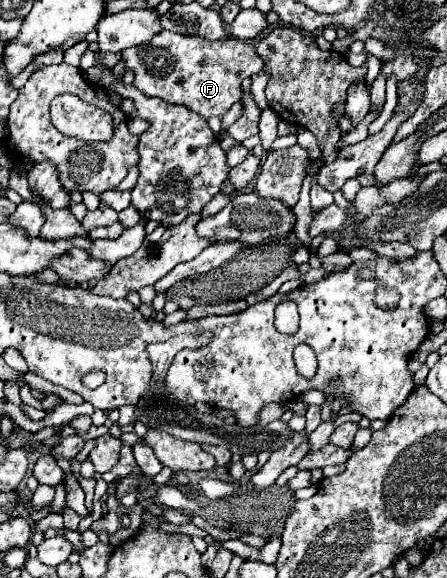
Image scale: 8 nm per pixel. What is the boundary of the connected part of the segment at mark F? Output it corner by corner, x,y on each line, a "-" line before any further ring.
164,29
160,33
156,33
148,45
136,45
136,47
124,49
120,55
122,55
120,61
124,63
124,71
134,71
134,83
140,91
144,91
146,95
152,95
152,97
160,97
164,101
186,105
188,109
202,115
204,119
208,119
212,115
220,117
222,113
226,113
230,109
230,105
240,101
240,83
246,77
260,73
264,67
262,59
256,55
254,47
246,41
240,41
234,37
228,37
224,41
208,41
204,37
178,35
178,33
164,31

